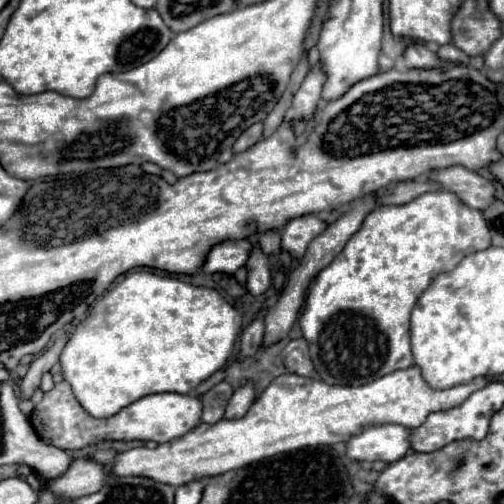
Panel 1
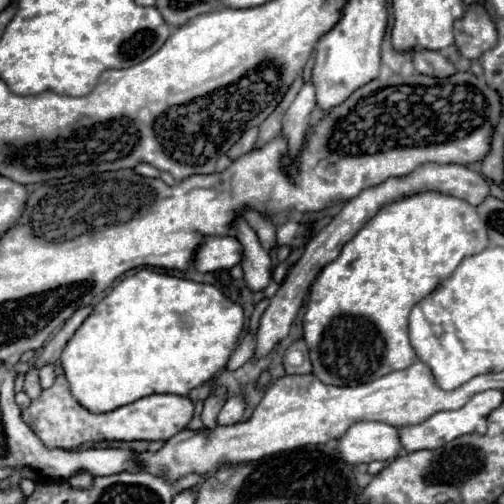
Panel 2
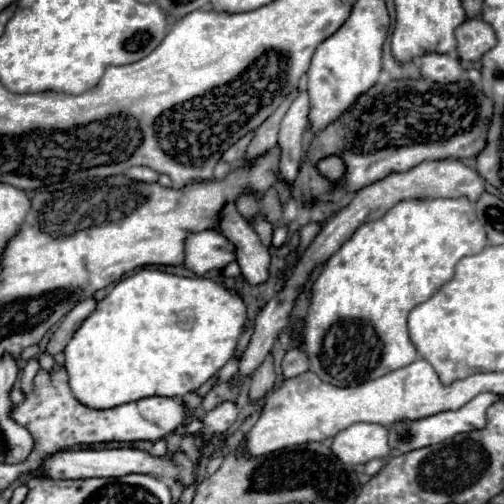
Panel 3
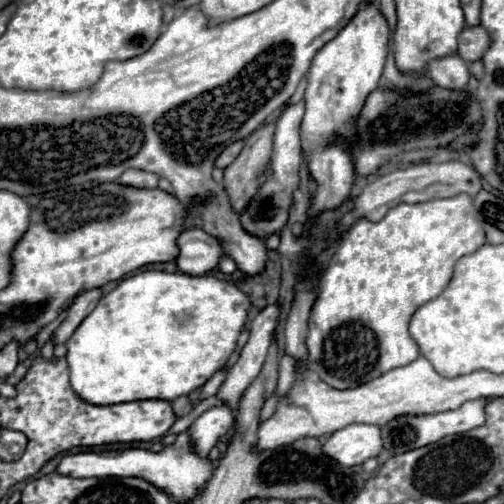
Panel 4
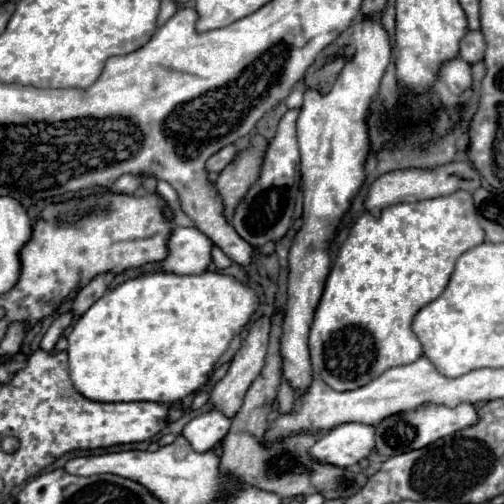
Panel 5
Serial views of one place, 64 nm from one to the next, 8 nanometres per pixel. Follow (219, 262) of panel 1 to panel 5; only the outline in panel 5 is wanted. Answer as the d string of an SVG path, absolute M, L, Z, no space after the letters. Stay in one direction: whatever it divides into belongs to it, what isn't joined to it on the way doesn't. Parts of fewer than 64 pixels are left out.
M174 226L168 238L168 254L158 268L170 274L196 274L204 272L212 262L212 240L198 228Z

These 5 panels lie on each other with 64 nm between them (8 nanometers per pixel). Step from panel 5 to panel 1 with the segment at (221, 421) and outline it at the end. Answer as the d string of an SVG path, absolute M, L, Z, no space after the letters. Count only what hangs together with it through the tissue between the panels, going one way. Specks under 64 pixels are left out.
M246 384L246 386L238 388L238 390L232 394L232 398L230 398L228 406L226 406L224 418L226 418L226 420L242 418L242 416L248 412L248 408L252 406L252 402L254 402L254 386L252 386L252 384Z

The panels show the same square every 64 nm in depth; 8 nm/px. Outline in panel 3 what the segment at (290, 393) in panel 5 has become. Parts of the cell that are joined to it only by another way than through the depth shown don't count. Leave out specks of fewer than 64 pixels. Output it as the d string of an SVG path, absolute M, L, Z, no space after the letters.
M290 348L282 360L282 376L296 378L308 370L308 358L302 352L302 348Z

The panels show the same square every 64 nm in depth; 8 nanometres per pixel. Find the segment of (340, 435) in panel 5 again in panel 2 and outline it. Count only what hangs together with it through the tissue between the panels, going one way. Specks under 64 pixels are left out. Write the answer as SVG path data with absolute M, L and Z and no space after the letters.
M380 422L352 424L348 432L338 438L340 456L348 464L368 464L374 460L394 460L398 456L400 440L396 440L396 428Z

